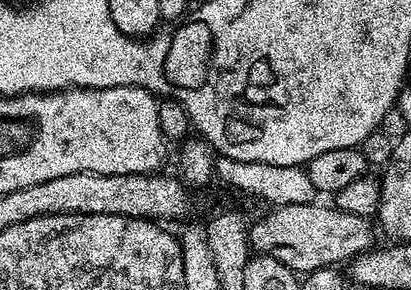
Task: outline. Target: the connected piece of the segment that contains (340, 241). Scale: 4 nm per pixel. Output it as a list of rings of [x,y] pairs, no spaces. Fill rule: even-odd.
[[[317,202],[297,205],[280,205],[272,209],[271,213],[263,217],[257,225],[248,229],[248,241],[252,251],[257,254],[273,256],[284,262],[298,274],[308,274],[317,268],[334,267],[337,263],[349,258],[354,259],[358,251],[364,251],[370,243],[371,222],[366,216],[351,214],[336,207],[317,205]]]

